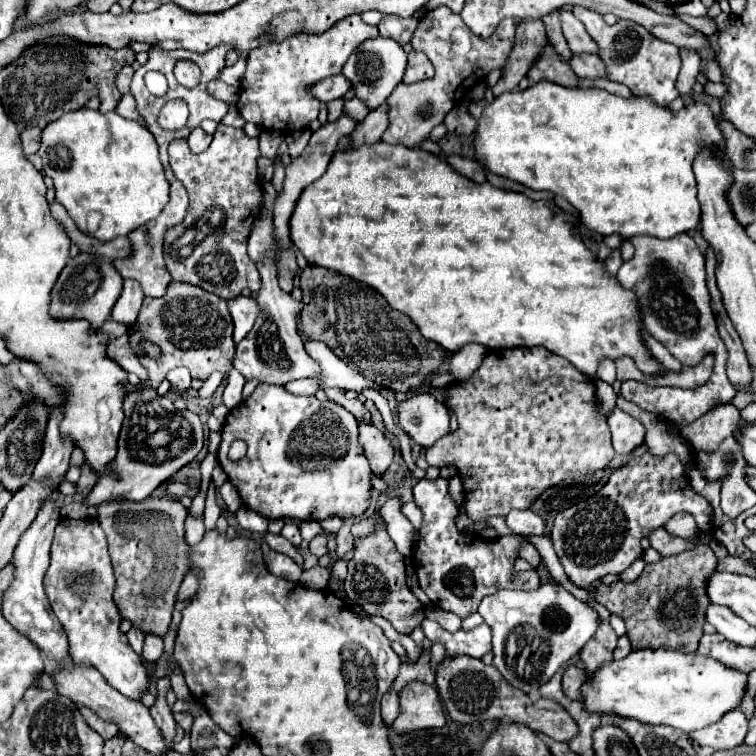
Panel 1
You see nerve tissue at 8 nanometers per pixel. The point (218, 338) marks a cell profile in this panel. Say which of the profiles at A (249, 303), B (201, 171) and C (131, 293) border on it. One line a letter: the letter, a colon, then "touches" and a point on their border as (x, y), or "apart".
A: touches (229, 311)
B: touches (202, 288)
C: touches (138, 313)

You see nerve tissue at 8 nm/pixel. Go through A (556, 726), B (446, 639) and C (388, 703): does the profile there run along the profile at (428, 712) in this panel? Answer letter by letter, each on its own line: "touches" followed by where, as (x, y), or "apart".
A: touches (441, 702)
B: apart
C: touches (398, 710)

